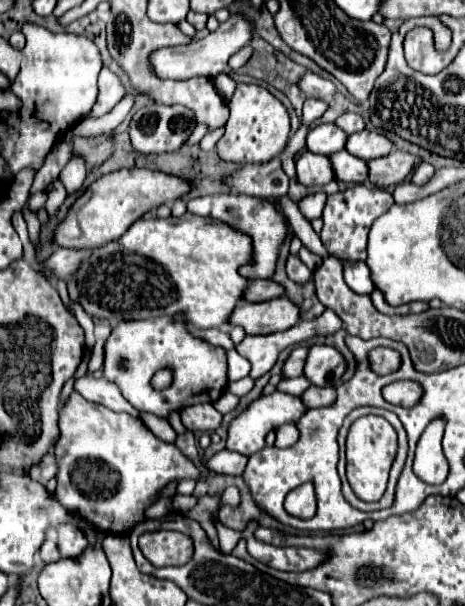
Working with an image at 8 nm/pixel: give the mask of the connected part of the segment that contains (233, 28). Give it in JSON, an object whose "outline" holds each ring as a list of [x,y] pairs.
{"outline":[[[238,16],[228,18],[224,24],[218,26],[216,32],[210,32],[206,38],[202,40],[192,40],[186,46],[172,46],[172,48],[162,48],[152,52],[152,66],[156,68],[156,74],[160,78],[168,78],[168,80],[188,80],[194,76],[218,76],[226,70],[228,66],[228,58],[238,52],[242,46],[248,44],[252,36],[252,26]]]}

